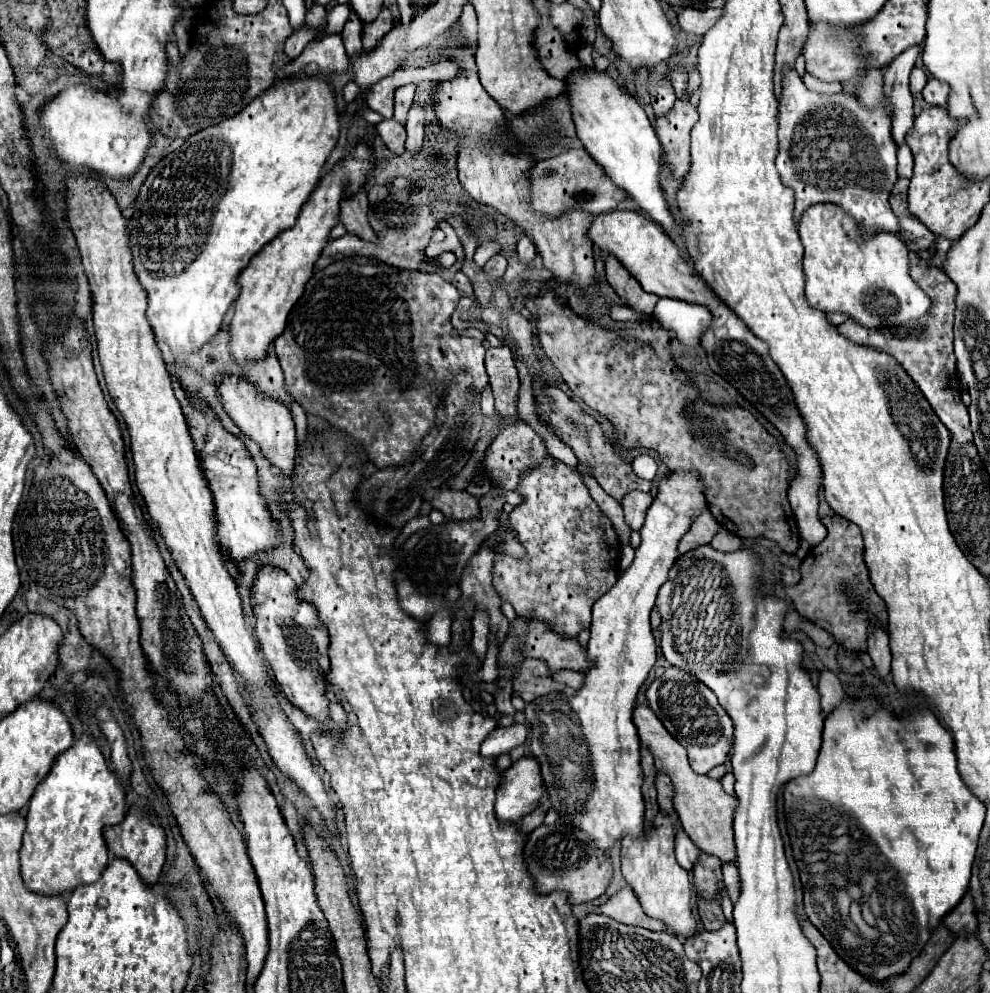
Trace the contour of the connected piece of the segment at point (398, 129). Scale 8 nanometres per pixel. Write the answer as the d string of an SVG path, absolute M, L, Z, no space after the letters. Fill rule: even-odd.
M385 119L377 125L377 133L381 135L381 139L385 141L387 149L395 155L403 155L405 153L405 139L407 139L407 133L405 133L405 127L395 121L395 119Z

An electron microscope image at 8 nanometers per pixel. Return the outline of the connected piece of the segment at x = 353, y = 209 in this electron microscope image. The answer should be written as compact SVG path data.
M361 189L359 193L351 195L349 199L343 199L341 211L339 211L339 221L343 223L347 233L357 235L363 241L375 243L375 233L371 231L371 227L367 223L367 207L369 207L367 193L365 193L365 189Z

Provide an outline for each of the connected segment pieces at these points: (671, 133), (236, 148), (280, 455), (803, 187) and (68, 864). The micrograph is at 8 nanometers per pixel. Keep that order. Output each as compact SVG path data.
M685 91L685 95L681 99L675 101L673 109L667 113L667 115L661 115L661 117L655 117L655 133L657 133L657 139L661 141L661 151L663 151L663 159L667 159L667 165L673 173L675 179L683 179L687 173L689 173L689 167L691 167L691 157L689 157L689 133L693 129L693 125L697 123L699 119L699 113L697 109L691 105L689 101L689 93Z
M307 75L305 77L287 77L287 79L281 79L275 85L271 85L269 91L263 91L263 95L259 95L259 99L253 99L243 111L239 111L239 115L233 115L231 119L225 119L223 123L207 127L207 129L191 135L189 139L185 139L185 143L177 151L173 151L171 155L161 159L151 169L149 177L145 179L145 183L137 195L133 215L129 219L129 237L131 237L135 273L149 295L147 319L153 325L155 337L167 341L169 349L175 355L201 349L219 331L227 309L235 301L235 295L239 295L239 283L237 283L239 273L247 267L251 257L255 257L267 243L271 243L271 239L275 239L279 233L283 233L295 225L295 219L299 217L303 203L307 203L311 191L317 187L317 183L321 179L325 161L329 159L331 151L337 145L339 127L341 127L341 123L339 123L339 113L337 113L337 103L335 103L335 89L331 83L323 81L321 77L307 77Z
M223 375L221 383L219 383L219 393L223 399L225 411L241 427L241 431L249 439L259 443L267 461L271 461L287 477L291 477L293 465L295 465L295 455L297 455L297 439L295 439L295 423L291 419L289 409L281 401L261 393L249 379L237 377L237 375Z
M787 71L787 75L783 75L783 95L779 99L777 171L783 183L795 189L795 221L815 203L835 203L867 231L899 233L899 221L889 205L889 195L897 181L897 145L891 137L891 121L887 121L883 107L867 109L847 91L819 95L805 87L797 71Z
M99 707L95 711L101 733L111 747L111 763L103 757L97 739L83 735L61 753L51 773L35 789L27 807L27 829L21 847L21 877L29 891L41 895L65 895L79 885L95 883L109 863L103 843L103 827L117 825L125 817L125 785L131 775L125 737L111 711Z

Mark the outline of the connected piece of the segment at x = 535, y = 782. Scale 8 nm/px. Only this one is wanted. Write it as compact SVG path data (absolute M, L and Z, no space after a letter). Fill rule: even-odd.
M521 757L505 771L505 781L497 791L495 813L499 821L519 823L525 815L539 807L543 795L543 779L539 775L539 761Z

